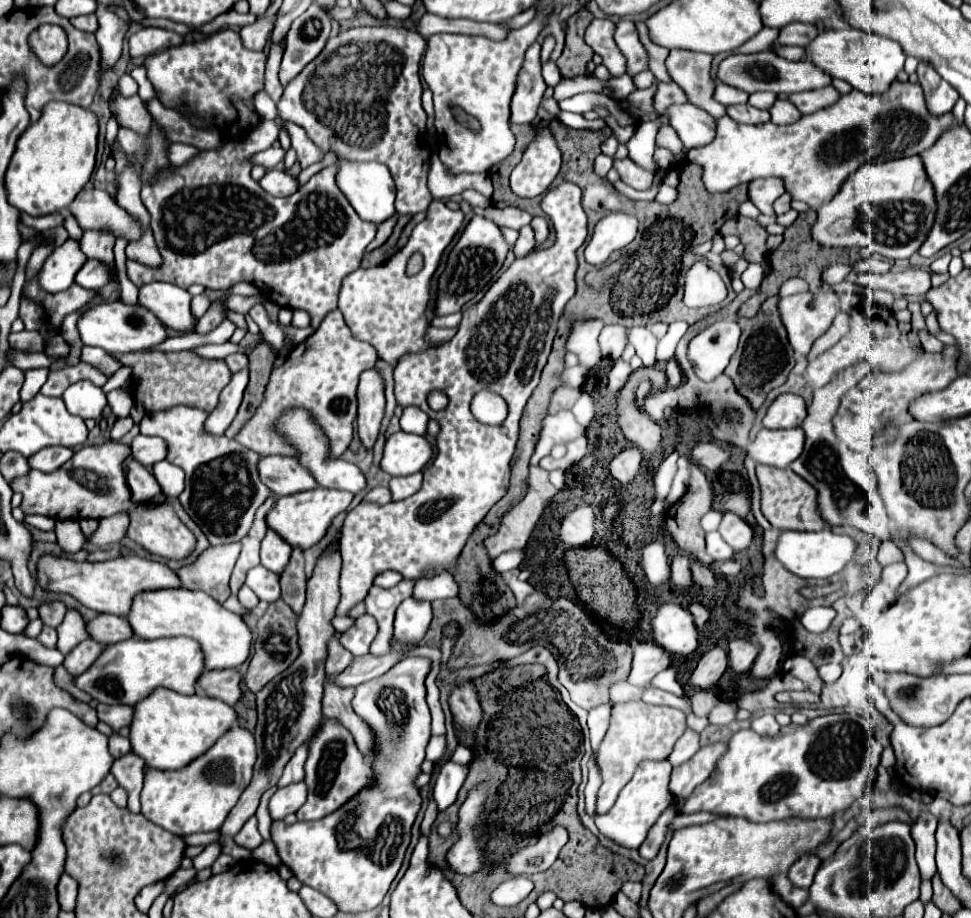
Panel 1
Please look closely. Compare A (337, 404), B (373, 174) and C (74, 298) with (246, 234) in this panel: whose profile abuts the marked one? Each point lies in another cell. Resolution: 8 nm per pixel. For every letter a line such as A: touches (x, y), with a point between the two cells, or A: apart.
A: touches (324, 316)
B: touches (348, 200)
C: apart

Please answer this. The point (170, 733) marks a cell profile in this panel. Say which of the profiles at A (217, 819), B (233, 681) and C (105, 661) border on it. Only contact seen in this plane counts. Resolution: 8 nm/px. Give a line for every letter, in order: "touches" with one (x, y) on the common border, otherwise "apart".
A: touches (192, 758)
B: touches (216, 698)
C: touches (168, 689)

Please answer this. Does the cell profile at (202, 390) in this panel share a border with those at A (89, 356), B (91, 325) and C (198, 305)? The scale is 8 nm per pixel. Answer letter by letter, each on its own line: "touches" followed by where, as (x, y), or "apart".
A: touches (117, 358)
B: touches (131, 352)
C: apart

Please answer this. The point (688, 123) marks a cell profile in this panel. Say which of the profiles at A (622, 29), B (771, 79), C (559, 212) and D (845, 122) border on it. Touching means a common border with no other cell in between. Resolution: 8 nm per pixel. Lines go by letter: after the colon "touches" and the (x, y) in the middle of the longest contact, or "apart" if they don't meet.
A: apart
B: apart
C: apart
D: touches (706, 142)

